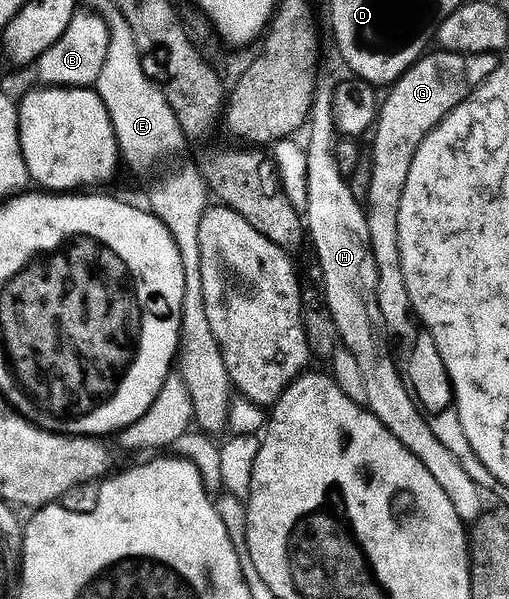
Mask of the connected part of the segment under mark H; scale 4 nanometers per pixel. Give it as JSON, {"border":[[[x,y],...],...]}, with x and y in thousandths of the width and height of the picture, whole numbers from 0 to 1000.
{"border":[[[623,142],[607,187],[607,214],[605,237],[597,244],[603,260],[603,341],[597,346],[601,384],[607,402],[617,407],[633,454],[633,501],[648,514],[670,576],[699,594],[709,616],[719,649],[715,674],[843,783],[845,795],[882,830],[892,855],[916,875],[923,875],[949,856],[949,823],[892,761],[888,745],[861,731],[835,698],[839,693],[809,668],[756,554],[756,536],[743,513],[741,442],[735,441],[733,417],[727,414],[721,352],[713,339],[703,337],[682,306],[682,295],[664,284],[664,219],[654,194],[650,142]]]}

